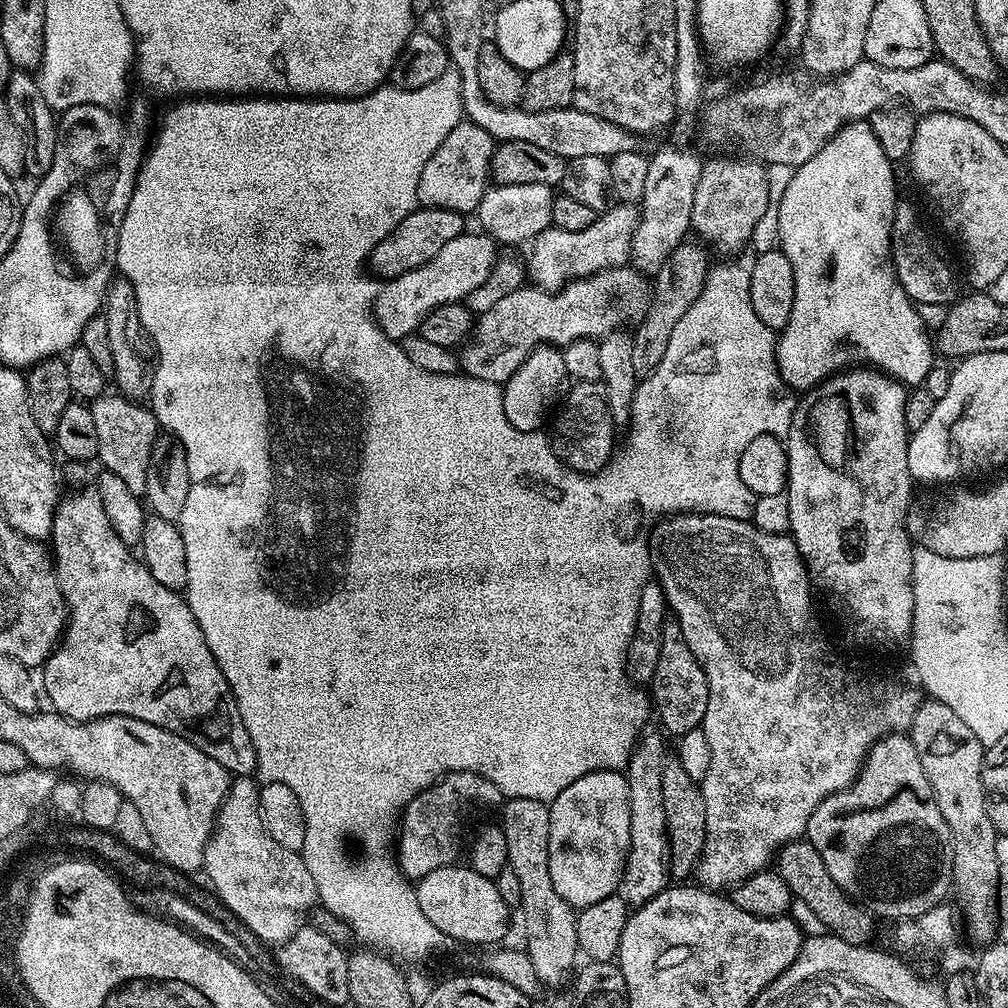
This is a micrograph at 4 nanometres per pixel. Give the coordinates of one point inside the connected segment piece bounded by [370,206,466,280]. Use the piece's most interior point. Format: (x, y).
(420, 235)

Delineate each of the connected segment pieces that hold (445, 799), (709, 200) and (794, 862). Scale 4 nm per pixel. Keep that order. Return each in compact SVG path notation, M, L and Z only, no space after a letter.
M445 772L435 784L423 788L402 809L400 841L394 851L400 871L415 882L430 874L430 870L457 863L461 859L460 847L464 844L464 827L471 822L472 815L483 808L499 809L501 804L498 786L494 786L490 778L476 772Z
M739 155L720 156L717 160L704 160L702 178L698 178L698 186L694 190L694 214L692 215L693 233L697 232L699 239L713 253L721 252L721 257L728 258L731 252L740 252L748 244L748 239L756 232L756 227L760 224L760 219L764 215L769 215L770 205L774 200L772 188L768 185L769 169L756 158L741 158Z
M807 839L791 840L784 844L774 857L774 870L780 875L782 882L790 886L793 897L799 903L801 900L828 927L825 929L831 935L841 936L846 942L861 946L871 941L868 939L871 938L877 924L872 913L867 908L861 908L837 886L822 862L822 854L818 854L818 850L814 850L814 846L809 844Z

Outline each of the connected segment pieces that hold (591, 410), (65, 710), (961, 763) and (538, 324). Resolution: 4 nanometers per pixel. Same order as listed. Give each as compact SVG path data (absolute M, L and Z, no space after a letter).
M596 382L573 383L563 397L555 416L551 421L552 432L550 431L554 454L567 468L573 468L575 472L585 474L601 472L614 456L614 444L612 448L614 421L604 397L603 387Z
M88 494L88 496L68 496L59 501L56 506L56 512L52 515L52 535L50 537L50 555L54 561L54 571L56 574L56 581L60 587L60 597L64 600L64 607L66 609L66 623L64 625L64 631L56 645L52 649L51 656L44 661L42 665L42 673L44 672L44 688L42 684L42 692L48 695L48 700L50 703L51 711L56 712L59 716L64 716L67 720L81 721L81 720L97 720L100 716L129 716L130 718L138 718L142 722L150 722L154 726L162 726L162 730L170 730L171 732L176 732L182 738L186 738L186 742L190 742L194 746L198 746L198 750L202 750L202 754L206 754L210 758L214 758L214 762L218 762L225 768L230 774L235 774L236 776L252 776L256 770L256 755L254 754L254 746L250 742L250 734L246 734L246 726L242 726L242 718L238 714L238 706L236 705L236 700L232 697L232 691L230 686L226 682L224 675L222 674L220 667L218 666L216 660L210 654L210 650L206 646L206 638L202 634L202 630L198 626L198 622L194 618L194 614L190 610L187 599L177 589L167 588L162 586L162 582L158 582L154 578L154 574L150 574L150 570L144 565L143 559L138 558L137 553L133 551L129 545L124 544L116 534L114 534L112 527L110 526L108 519L106 518L100 501L96 499L95 495Z
M931 698L921 699L910 735L914 750L918 750L918 762L922 762L922 770L926 770L926 778L936 796L938 810L942 810L942 818L946 818L946 826L950 826L952 888L955 903L962 909L966 921L966 936L968 932L969 938L977 940L980 946L987 945L997 939L996 887L1000 884L1000 860L996 857L998 833L994 822L990 822L982 790L985 745L974 738L970 726L966 726L950 706Z
M621 266L572 280L555 290L535 286L514 290L490 310L479 313L470 339L459 349L459 367L465 375L502 386L542 344L563 346L575 340L599 341L617 331L623 320L639 321L648 311L650 280L644 276L647 275L635 267Z

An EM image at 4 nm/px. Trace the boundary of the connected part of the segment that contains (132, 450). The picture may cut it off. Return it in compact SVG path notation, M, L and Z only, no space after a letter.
M105 394L91 401L94 414L94 431L98 433L98 450L96 451L103 471L118 474L122 482L134 493L144 490L144 479L148 473L148 461L152 459L158 425L155 416L140 402L133 402L119 394Z

